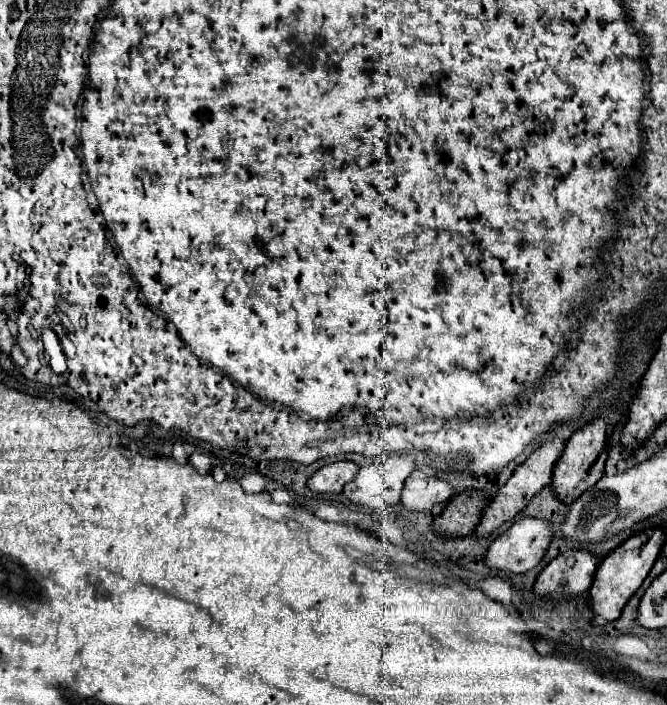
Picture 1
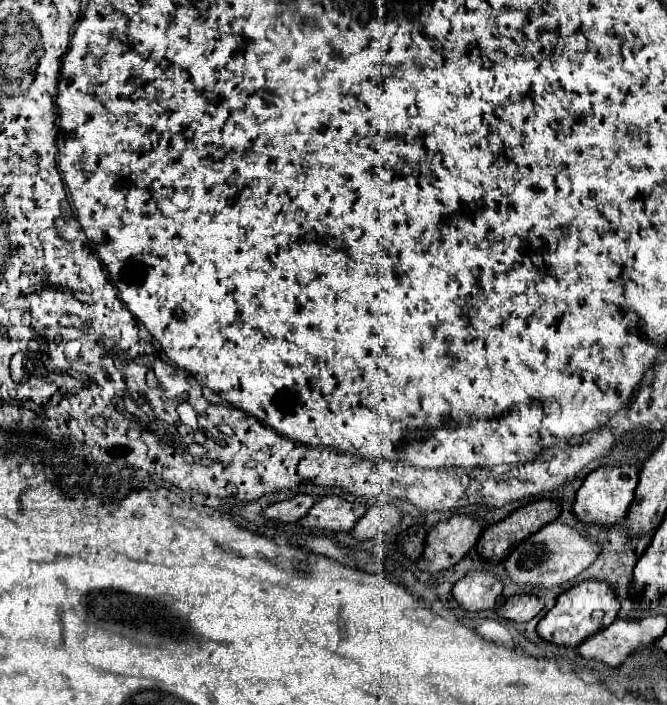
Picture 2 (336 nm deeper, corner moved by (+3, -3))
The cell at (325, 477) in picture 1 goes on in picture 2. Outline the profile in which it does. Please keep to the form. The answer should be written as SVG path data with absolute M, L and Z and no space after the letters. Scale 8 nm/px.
M306 494L292 496L284 502L268 506L264 510L264 516L268 520L274 520L274 522L296 522L312 508L314 502L316 502L316 496L306 496Z

